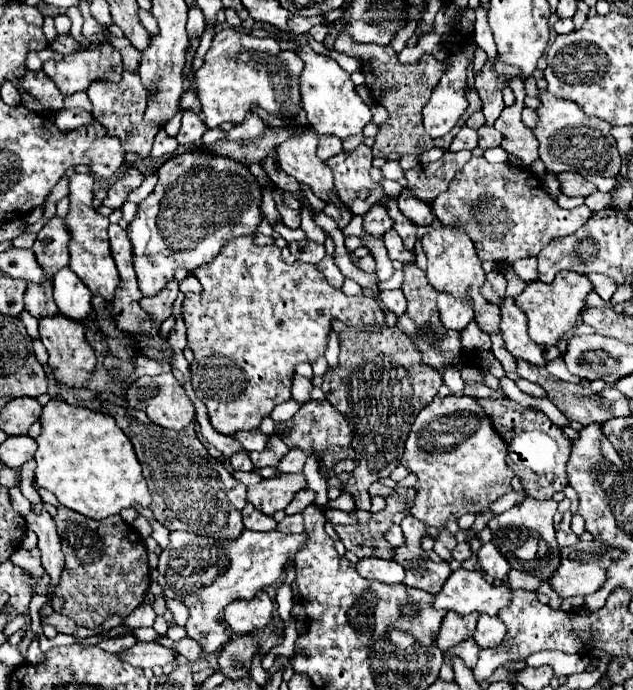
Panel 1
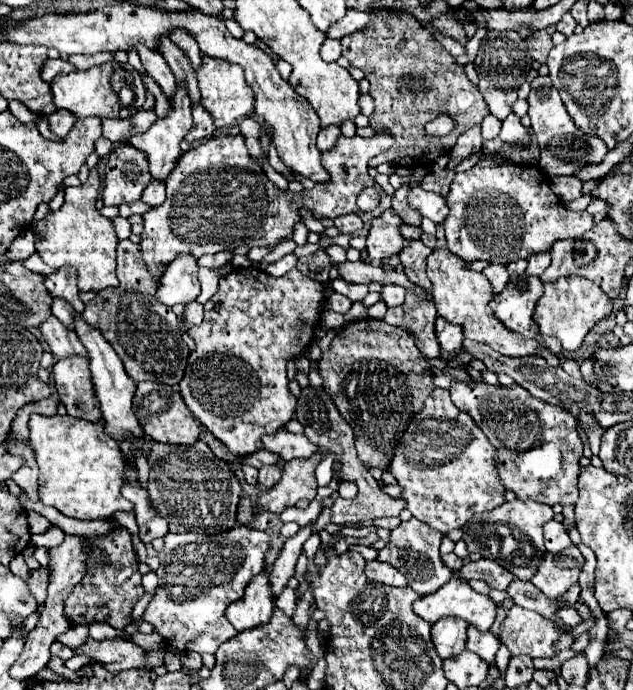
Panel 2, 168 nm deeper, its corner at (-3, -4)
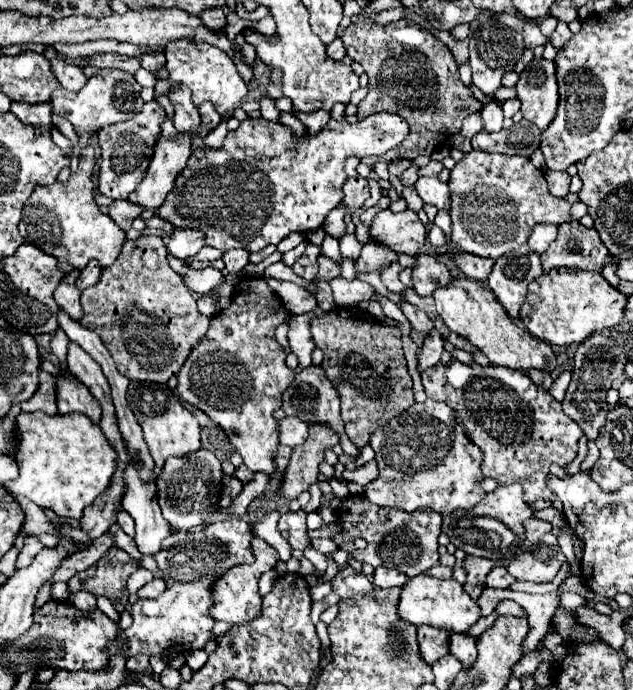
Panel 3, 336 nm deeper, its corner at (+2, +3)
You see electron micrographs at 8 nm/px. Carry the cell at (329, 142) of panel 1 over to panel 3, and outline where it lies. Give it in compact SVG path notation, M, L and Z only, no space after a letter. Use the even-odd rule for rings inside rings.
M317 110L317 112L295 112L295 116L305 124L305 128L309 130L309 134L317 134L329 120L329 112L327 110Z

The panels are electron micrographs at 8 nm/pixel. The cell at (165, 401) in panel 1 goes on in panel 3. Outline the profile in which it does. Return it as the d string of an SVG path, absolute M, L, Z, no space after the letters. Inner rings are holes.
M131 382L127 392L127 404L135 414L139 426L143 428L145 442L151 450L157 468L163 468L165 460L171 456L187 456L201 448L199 440L199 422L197 418L183 406L183 402L165 386L165 384L149 384L149 382Z

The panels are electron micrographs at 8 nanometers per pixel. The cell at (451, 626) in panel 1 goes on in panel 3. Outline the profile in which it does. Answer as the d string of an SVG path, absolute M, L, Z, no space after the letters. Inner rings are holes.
M419 626L417 628L417 644L421 648L421 658L427 664L433 664L441 656L449 654L449 632L443 632L439 628L429 628L429 626Z

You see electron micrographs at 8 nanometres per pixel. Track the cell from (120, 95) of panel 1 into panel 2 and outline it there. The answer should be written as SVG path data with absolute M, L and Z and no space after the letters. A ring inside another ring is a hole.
M150 181L150 183L146 185L146 191L142 193L142 201L148 203L148 205L152 205L152 207L154 207L154 205L160 205L160 203L166 199L164 189L166 189L164 181Z

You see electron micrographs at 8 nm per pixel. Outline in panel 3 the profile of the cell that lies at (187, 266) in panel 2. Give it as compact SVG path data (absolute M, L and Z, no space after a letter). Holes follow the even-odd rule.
M177 228L173 236L167 238L167 250L179 258L191 258L205 246L205 234L199 228Z

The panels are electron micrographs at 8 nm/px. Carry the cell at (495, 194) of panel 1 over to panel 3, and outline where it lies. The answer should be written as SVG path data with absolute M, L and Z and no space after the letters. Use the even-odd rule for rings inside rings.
M471 150L451 170L449 188L453 244L475 256L497 260L505 252L525 244L535 224L549 222L559 226L571 220L571 204L549 192L543 172L537 170L525 156Z

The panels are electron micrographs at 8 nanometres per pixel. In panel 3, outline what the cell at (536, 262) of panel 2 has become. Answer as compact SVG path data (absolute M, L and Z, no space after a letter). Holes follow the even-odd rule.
M535 224L531 236L529 236L529 246L535 252L545 252L549 248L549 244L557 238L557 226L553 224Z

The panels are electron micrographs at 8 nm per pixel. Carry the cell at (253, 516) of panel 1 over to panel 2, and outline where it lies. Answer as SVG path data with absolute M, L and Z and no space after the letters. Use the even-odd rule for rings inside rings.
M242 497L240 503L238 503L238 523L240 525L250 525L254 521L254 507L250 503L248 497Z

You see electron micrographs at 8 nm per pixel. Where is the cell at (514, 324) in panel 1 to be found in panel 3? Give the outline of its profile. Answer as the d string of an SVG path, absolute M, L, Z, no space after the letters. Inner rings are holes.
M523 244L521 248L495 260L487 284L507 314L517 318L519 308L527 296L527 286L541 274L543 268L539 254L531 252L529 244Z

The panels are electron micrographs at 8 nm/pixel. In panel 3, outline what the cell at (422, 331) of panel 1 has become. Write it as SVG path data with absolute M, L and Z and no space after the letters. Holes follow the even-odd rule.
M407 302L401 304L401 310L405 312L407 320L411 322L411 326L413 326L415 330L421 330L421 332L425 330L425 332L429 332L429 330L433 328L433 322L429 320L429 316L427 316L423 310L419 310L419 308L415 308L415 306L407 304Z

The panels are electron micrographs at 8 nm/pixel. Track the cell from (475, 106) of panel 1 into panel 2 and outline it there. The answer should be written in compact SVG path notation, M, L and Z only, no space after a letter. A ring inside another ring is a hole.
M372 7L370 13L376 17L370 25L364 29L342 37L342 55L350 61L350 65L358 67L364 71L366 79L370 81L370 95L376 103L376 109L370 117L370 127L376 133L390 133L394 139L394 159L410 159L414 155L424 155L426 153L426 133L424 133L424 123L432 121L436 115L446 113L448 109L458 109L458 125L466 125L466 129L480 125L482 119L488 115L488 107L474 83L466 77L464 69L454 63L452 55L436 41L434 33L424 27L420 21L416 21L410 13L392 9L392 7ZM400 39L406 39L406 49L396 49L396 43Z

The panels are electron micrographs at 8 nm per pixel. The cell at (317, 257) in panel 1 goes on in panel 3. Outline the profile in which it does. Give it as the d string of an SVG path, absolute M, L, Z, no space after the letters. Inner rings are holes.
M307 244L305 254L293 264L293 272L307 282L313 282L317 276L317 258L319 258L319 248L313 244Z

